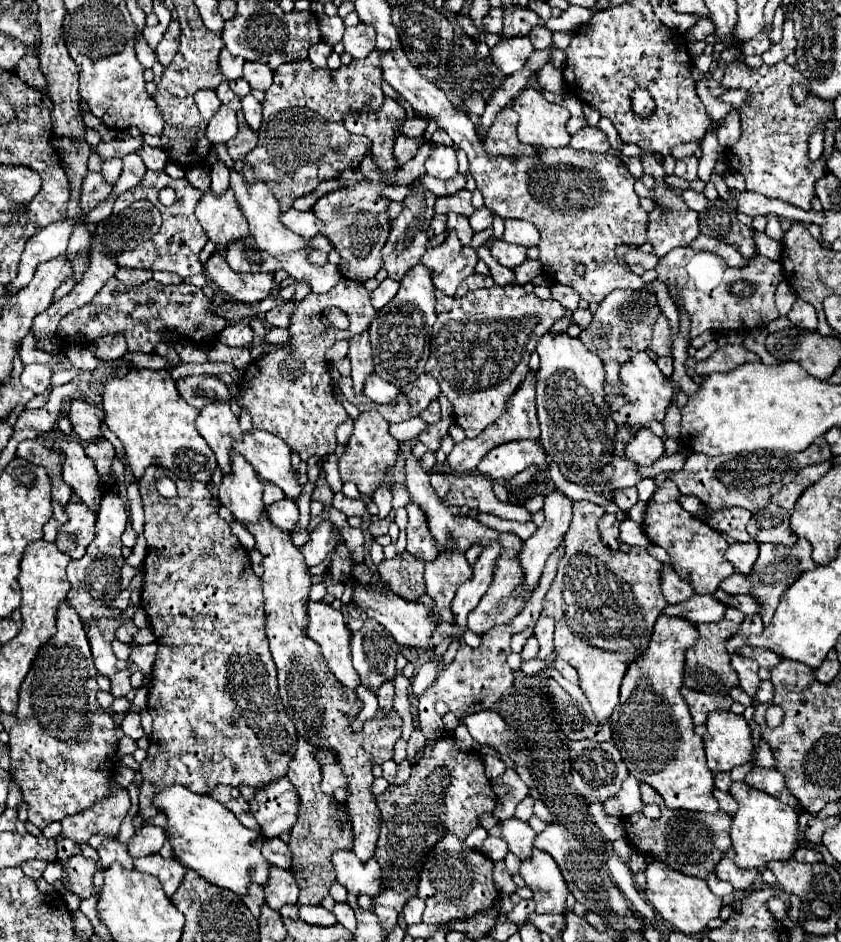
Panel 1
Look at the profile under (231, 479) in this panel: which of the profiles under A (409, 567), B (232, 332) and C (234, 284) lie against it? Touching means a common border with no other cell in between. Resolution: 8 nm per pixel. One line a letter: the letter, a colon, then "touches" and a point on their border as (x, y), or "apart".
A: apart
B: apart
C: apart

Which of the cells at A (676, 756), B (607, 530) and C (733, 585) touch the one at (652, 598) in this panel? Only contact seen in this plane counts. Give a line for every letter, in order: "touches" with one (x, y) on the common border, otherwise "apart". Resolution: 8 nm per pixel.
A: touches (630, 664)
B: touches (600, 538)
C: apart

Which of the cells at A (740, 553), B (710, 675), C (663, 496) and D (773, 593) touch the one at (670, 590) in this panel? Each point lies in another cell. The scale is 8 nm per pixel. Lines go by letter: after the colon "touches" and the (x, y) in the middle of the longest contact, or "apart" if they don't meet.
A: apart
B: apart
C: touches (682, 579)
D: apart

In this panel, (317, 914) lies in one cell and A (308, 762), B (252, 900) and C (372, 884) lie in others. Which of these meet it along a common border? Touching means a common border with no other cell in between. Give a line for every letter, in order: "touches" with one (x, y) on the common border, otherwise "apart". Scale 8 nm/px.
A: touches (310, 904)
B: apart
C: apart

